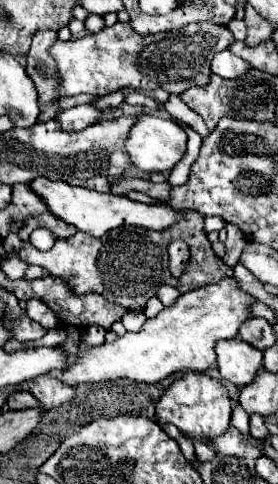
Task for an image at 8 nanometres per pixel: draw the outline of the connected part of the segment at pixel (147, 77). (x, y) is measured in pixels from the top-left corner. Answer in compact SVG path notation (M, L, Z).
M117 21L113 27L105 27L103 31L95 35L85 35L81 39L71 39L71 41L57 41L49 49L49 53L57 61L57 69L59 69L59 89L57 91L61 97L79 95L79 93L103 97L123 87L133 87L133 89L143 89L143 91L153 91L161 87L167 93L183 93L189 87L205 85L209 81L209 75L211 75L209 65L211 65L213 53L227 49L229 43L233 41L235 39L227 27L215 25L211 21L187 25L181 31L167 31L159 35L147 35L147 37L141 37L139 33L135 33L129 23Z

